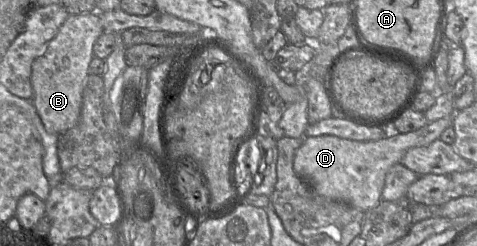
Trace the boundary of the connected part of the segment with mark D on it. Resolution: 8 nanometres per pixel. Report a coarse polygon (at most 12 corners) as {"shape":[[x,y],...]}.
{"shape":[[447,116],[376,141],[308,137],[293,168],[320,196],[367,212],[388,170]]}

